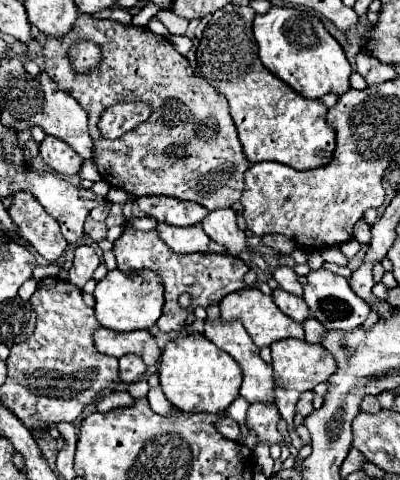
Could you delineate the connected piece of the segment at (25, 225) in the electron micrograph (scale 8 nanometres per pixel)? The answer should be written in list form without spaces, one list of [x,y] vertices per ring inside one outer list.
[[[15,192],[7,208],[17,232],[25,238],[49,264],[63,258],[69,242],[63,238],[57,220],[31,196],[31,192]]]

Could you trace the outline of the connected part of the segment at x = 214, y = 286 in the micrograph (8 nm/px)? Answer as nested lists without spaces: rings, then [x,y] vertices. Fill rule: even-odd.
[[[127,228],[125,234],[115,242],[113,254],[117,256],[117,268],[123,272],[137,272],[137,270],[149,268],[161,276],[165,289],[163,314],[157,320],[157,326],[161,332],[183,330],[185,318],[193,308],[197,306],[207,308],[209,304],[221,302],[221,298],[225,298],[227,294],[245,288],[243,276],[249,270],[249,266],[243,260],[231,254],[175,254],[171,248],[163,244],[163,240],[159,240],[159,234],[155,230],[141,232],[141,230]],[[181,294],[191,296],[191,306],[187,310],[179,306]]]

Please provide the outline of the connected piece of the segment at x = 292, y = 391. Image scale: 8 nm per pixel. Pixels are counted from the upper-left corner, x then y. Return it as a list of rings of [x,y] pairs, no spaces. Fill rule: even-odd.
[[[287,338],[283,342],[271,344],[271,356],[273,356],[273,382],[275,382],[275,404],[279,404],[279,414],[287,422],[287,430],[291,434],[291,446],[301,450],[303,440],[299,438],[295,426],[293,426],[293,414],[295,414],[295,404],[299,396],[307,390],[313,390],[313,386],[325,382],[335,370],[335,358],[321,346],[321,344],[309,344],[305,340],[295,340]]]

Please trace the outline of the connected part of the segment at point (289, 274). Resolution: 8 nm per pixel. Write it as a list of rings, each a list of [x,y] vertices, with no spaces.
[[[277,266],[277,268],[273,270],[273,278],[277,280],[277,284],[279,284],[283,290],[295,292],[297,296],[303,294],[303,288],[301,288],[301,284],[297,282],[297,274],[293,272],[293,268],[289,268],[289,266]]]

